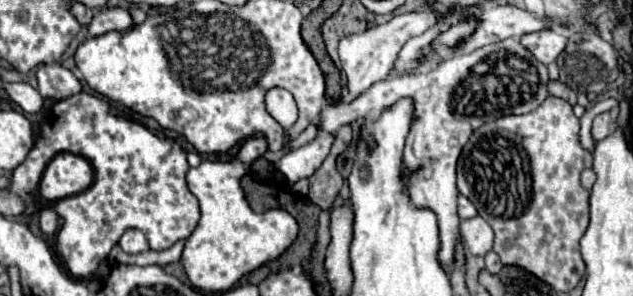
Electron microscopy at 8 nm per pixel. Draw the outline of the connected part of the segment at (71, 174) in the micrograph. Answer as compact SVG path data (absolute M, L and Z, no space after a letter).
M57 154L43 172L39 182L39 196L45 202L57 202L61 198L79 194L93 182L93 168L85 158L75 154Z

